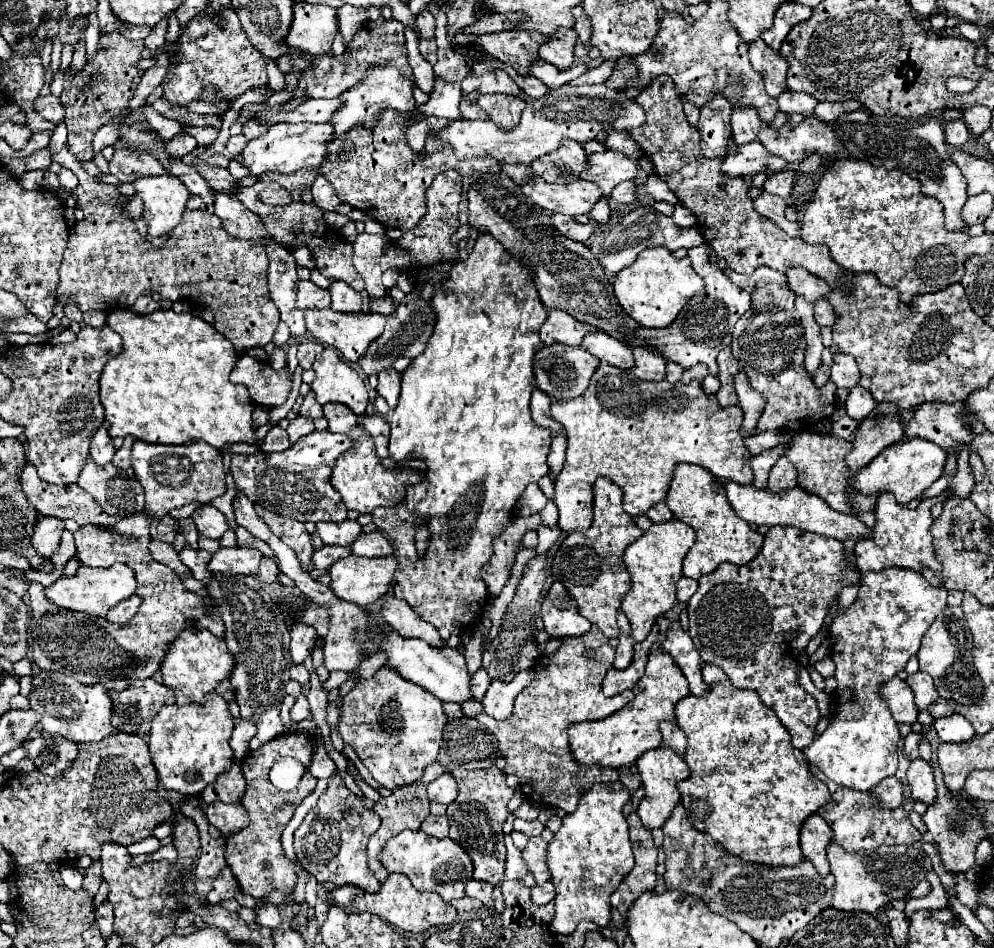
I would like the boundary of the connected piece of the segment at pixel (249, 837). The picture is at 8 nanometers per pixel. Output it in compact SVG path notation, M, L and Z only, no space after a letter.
M294 732L294 734L282 734L276 740L266 742L262 748L250 752L242 760L246 790L244 790L244 796L240 798L240 802L250 816L250 824L226 838L226 862L232 870L232 874L236 876L240 890L244 894L260 898L260 896L266 896L274 888L292 890L298 880L296 872L292 868L292 862L286 858L286 854L282 850L280 836L282 836L284 826L292 818L296 806L302 802L304 796L308 796L314 790L316 778L312 778L306 772L296 790L282 792L282 790L276 790L272 786L272 782L268 780L268 770L274 766L274 762L278 762L284 756L296 758L298 762L302 762L308 768L310 760L312 760L312 752L314 752L314 738L308 734L302 734L302 732Z

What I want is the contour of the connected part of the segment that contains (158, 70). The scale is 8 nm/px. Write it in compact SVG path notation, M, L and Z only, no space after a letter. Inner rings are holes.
M168 50L168 52L164 52L162 56L158 56L158 64L156 64L156 66L152 66L150 70L146 70L146 74L142 76L142 80L140 80L138 88L136 88L134 98L130 100L130 108L138 108L138 106L146 104L148 94L150 94L150 92L152 92L152 90L162 82L164 74L166 74L166 66L170 64L170 56L172 56L172 52L170 52L170 50Z

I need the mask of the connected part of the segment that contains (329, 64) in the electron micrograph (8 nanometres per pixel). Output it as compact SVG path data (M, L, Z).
M378 18L376 22L368 22L364 24L350 40L350 44L346 46L344 54L340 56L334 56L334 54L326 54L326 56L314 56L312 64L302 72L300 80L298 80L298 86L294 90L294 98L298 96L306 96L306 98L338 98L344 90L352 88L354 84L358 84L364 76L364 70L366 66L386 66L386 64L394 64L396 68L408 72L406 76L410 76L410 70L408 70L408 58L406 58L406 46L404 46L404 26L398 24L396 20L384 20L384 18Z

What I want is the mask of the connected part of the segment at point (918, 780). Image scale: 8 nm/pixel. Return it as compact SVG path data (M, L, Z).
M916 758L912 760L908 772L906 772L906 780L910 784L912 796L924 804L932 804L934 796L936 796L936 788L934 788L934 774L932 774L932 766L922 760Z

